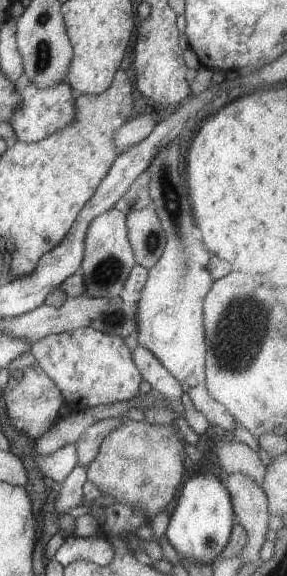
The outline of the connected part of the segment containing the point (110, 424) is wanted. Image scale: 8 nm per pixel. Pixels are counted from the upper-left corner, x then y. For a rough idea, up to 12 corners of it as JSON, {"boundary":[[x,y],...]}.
{"boundary":[[125,419],[88,426],[76,440],[76,466],[88,466],[110,430]]}

